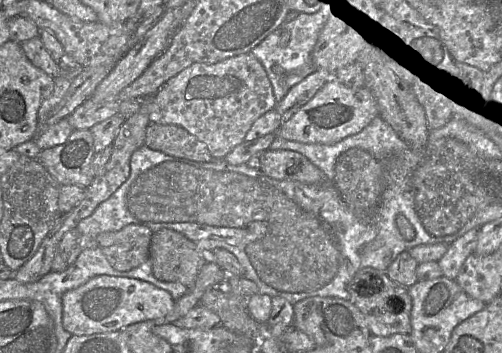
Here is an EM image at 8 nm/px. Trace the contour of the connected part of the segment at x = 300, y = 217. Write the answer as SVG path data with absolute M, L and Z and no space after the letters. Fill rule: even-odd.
M376 116L359 133L335 144L301 143L277 135L270 149L291 150L304 155L325 174L327 182L311 185L277 180L246 164L231 165L224 159L195 162L169 156L143 145L131 156L129 178L89 217L81 220L76 228L87 237L119 231L130 224L146 226L153 233L162 228L175 230L194 242L207 256L207 262L213 262L211 252L217 248L230 251L244 268L244 277L258 286L260 294L282 297L292 305L313 296L350 300L347 285L358 270L372 267L386 271L400 253L408 252L418 245L438 243L438 238L445 237L428 233L414 208L413 173L426 156L425 149L411 149L380 116ZM351 148L371 153L383 167L384 190L373 221L357 217L334 185L336 160Z

